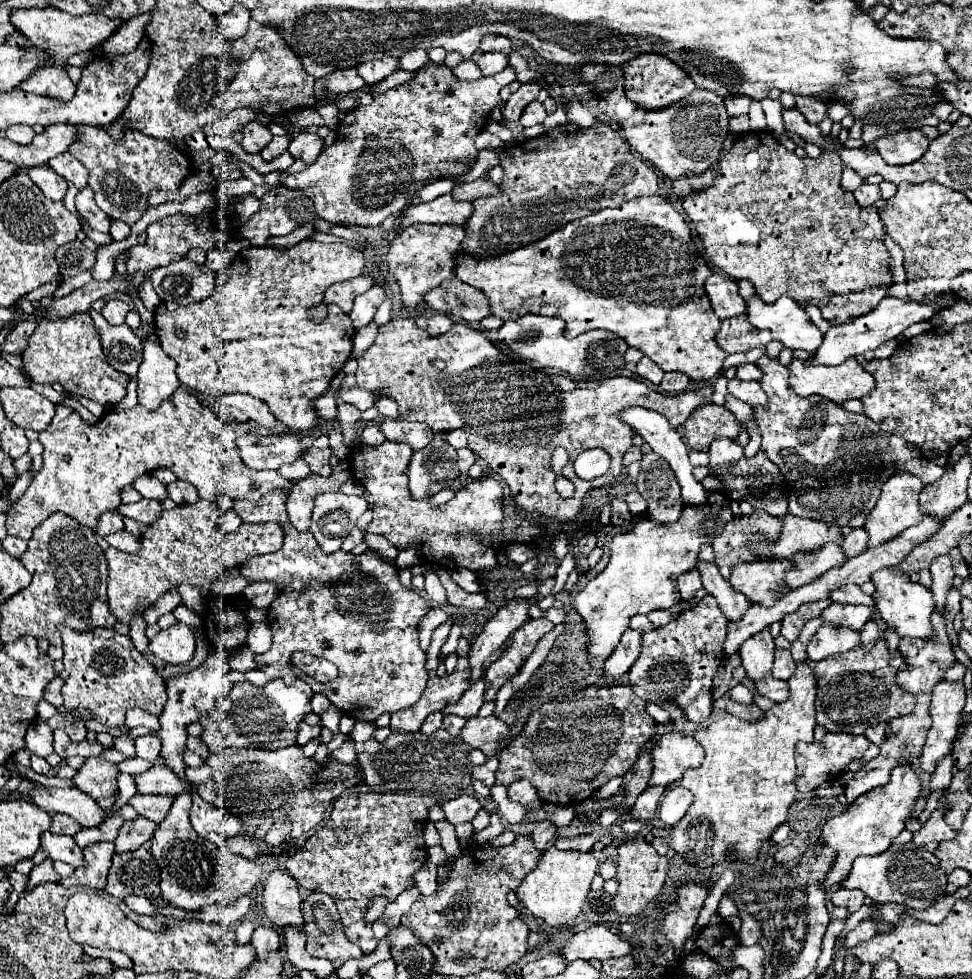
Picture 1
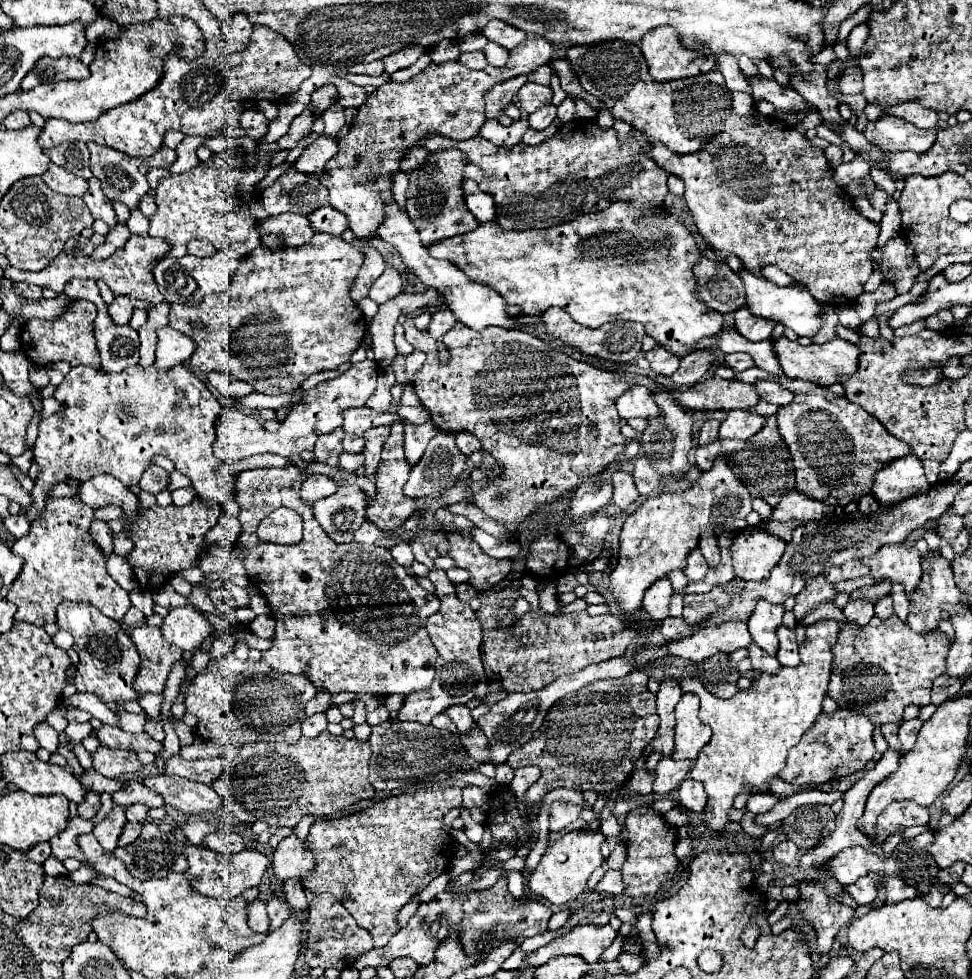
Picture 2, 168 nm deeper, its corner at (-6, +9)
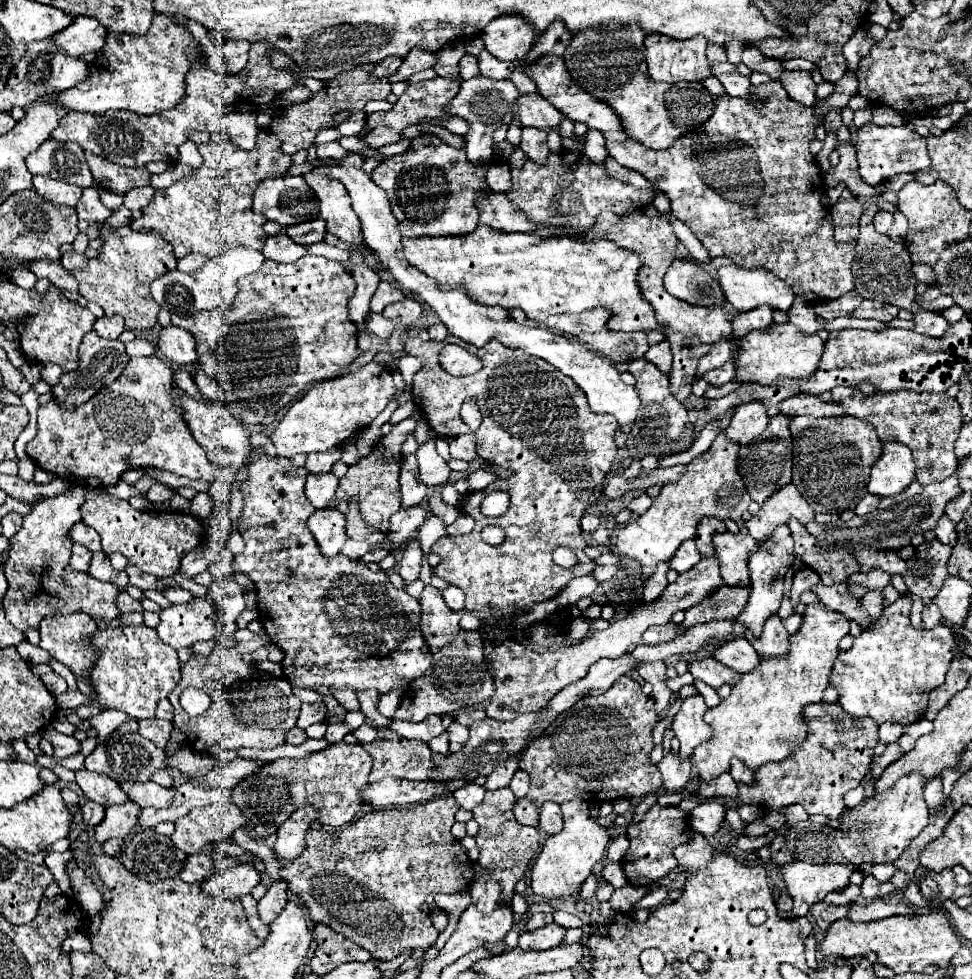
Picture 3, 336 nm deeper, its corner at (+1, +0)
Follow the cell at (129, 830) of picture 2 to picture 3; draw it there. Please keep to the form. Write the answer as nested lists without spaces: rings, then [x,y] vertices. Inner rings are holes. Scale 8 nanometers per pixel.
[[[112,838],[112,840],[108,840],[108,842],[102,844],[102,850],[104,850],[104,854],[108,854],[108,856],[118,856],[118,854],[122,852],[124,844],[126,844],[124,838]]]

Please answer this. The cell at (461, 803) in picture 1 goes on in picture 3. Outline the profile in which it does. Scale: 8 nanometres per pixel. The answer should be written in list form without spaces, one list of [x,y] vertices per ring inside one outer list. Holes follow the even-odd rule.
[[[470,782],[468,786],[456,790],[456,792],[454,792],[454,798],[456,798],[456,802],[460,804],[460,808],[464,808],[464,810],[472,810],[474,806],[478,806],[478,804],[482,802],[484,792],[486,792],[484,786],[476,786],[476,784]]]

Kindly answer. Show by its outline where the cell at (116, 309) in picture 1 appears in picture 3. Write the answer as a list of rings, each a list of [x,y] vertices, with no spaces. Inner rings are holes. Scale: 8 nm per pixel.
[[[118,314],[98,318],[96,324],[94,324],[94,330],[96,330],[98,336],[102,336],[102,338],[118,338],[118,336],[126,330],[126,328],[124,328],[124,318],[120,318]]]

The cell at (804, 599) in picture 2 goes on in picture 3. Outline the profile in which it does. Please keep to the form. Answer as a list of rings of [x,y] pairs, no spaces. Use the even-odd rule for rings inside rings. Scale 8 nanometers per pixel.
[[[802,568],[794,574],[794,584],[790,590],[790,602],[796,608],[800,604],[800,596],[806,590],[812,590],[812,586],[816,586],[820,582],[820,578],[816,576],[816,572],[812,572],[812,568]]]

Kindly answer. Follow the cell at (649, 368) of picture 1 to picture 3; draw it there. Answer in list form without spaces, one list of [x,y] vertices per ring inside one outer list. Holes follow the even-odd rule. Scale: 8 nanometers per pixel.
[[[662,340],[660,344],[656,344],[656,346],[652,346],[646,354],[644,354],[644,358],[648,360],[648,362],[652,362],[660,372],[670,372],[670,368],[672,368],[672,352],[670,352],[670,342],[668,340]]]

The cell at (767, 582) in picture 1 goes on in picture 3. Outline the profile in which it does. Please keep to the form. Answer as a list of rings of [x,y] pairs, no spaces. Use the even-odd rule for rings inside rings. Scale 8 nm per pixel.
[[[720,532],[714,540],[716,556],[720,560],[720,574],[728,586],[748,588],[748,556],[758,550],[750,534]]]

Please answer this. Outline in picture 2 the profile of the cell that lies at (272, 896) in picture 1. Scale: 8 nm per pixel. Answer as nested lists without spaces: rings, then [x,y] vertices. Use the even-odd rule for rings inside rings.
[[[295,829],[285,837],[273,853],[273,873],[283,883],[285,879],[301,881],[305,873],[313,867],[313,855],[307,849],[307,841],[295,835]]]

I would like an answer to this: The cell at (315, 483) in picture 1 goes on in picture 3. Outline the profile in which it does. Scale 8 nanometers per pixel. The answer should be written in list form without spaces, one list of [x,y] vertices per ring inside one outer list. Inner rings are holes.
[[[310,474],[306,478],[306,498],[314,508],[326,508],[334,500],[338,478],[334,474]]]

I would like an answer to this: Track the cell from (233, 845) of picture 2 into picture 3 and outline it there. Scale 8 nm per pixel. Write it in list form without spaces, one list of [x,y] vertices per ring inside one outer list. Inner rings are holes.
[[[198,852],[198,854],[188,856],[184,870],[180,872],[180,878],[188,884],[194,884],[194,882],[208,878],[212,872],[214,872],[214,858],[210,854]]]

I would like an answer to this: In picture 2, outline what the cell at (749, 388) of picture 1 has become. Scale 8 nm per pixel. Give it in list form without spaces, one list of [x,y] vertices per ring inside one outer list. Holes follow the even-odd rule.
[[[757,381],[755,387],[757,387],[761,399],[765,399],[765,401],[769,401],[769,403],[787,405],[787,403],[791,403],[793,397],[795,397],[793,391],[785,389],[785,387],[779,385],[779,383],[771,383],[771,381]]]

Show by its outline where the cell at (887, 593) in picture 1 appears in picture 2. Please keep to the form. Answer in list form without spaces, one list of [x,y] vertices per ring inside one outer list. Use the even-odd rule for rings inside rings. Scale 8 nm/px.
[[[883,545],[871,557],[863,557],[875,577],[889,577],[893,583],[903,583],[907,595],[915,591],[921,579],[921,555],[915,547]]]

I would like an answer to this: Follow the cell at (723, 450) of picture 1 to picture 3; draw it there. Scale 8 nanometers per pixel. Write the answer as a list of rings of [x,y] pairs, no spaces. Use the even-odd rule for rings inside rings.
[[[746,402],[736,408],[724,434],[732,442],[748,444],[752,438],[756,438],[760,432],[764,432],[766,424],[768,424],[766,408],[760,402]]]

